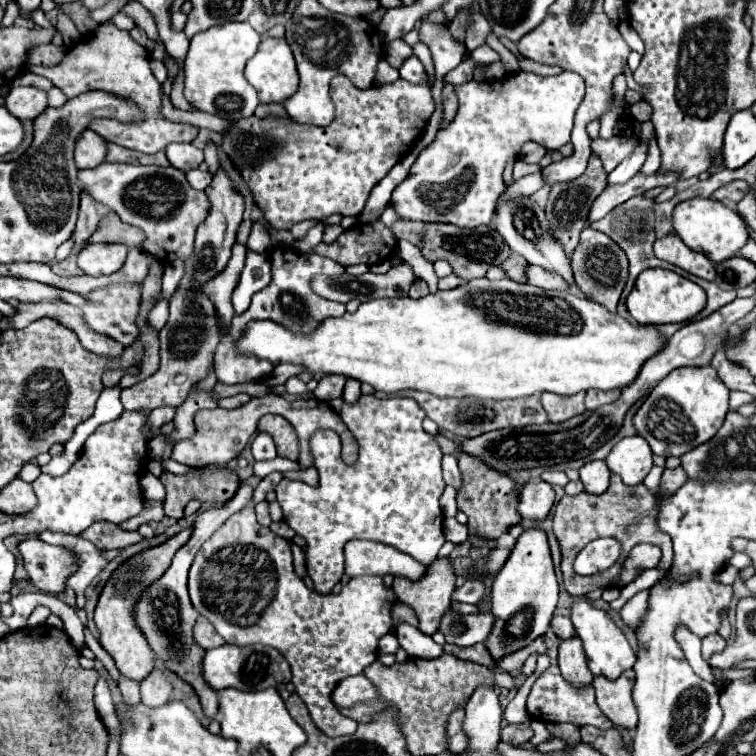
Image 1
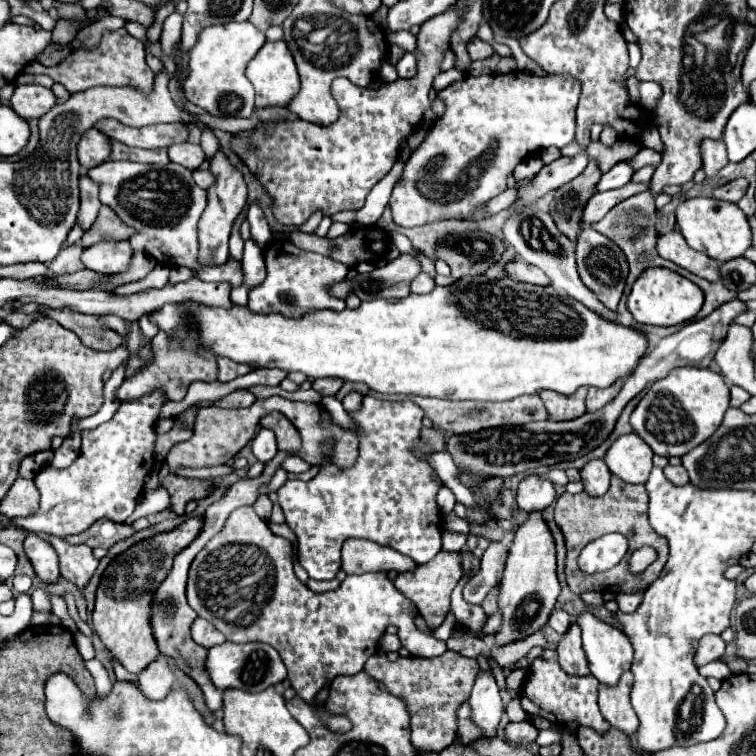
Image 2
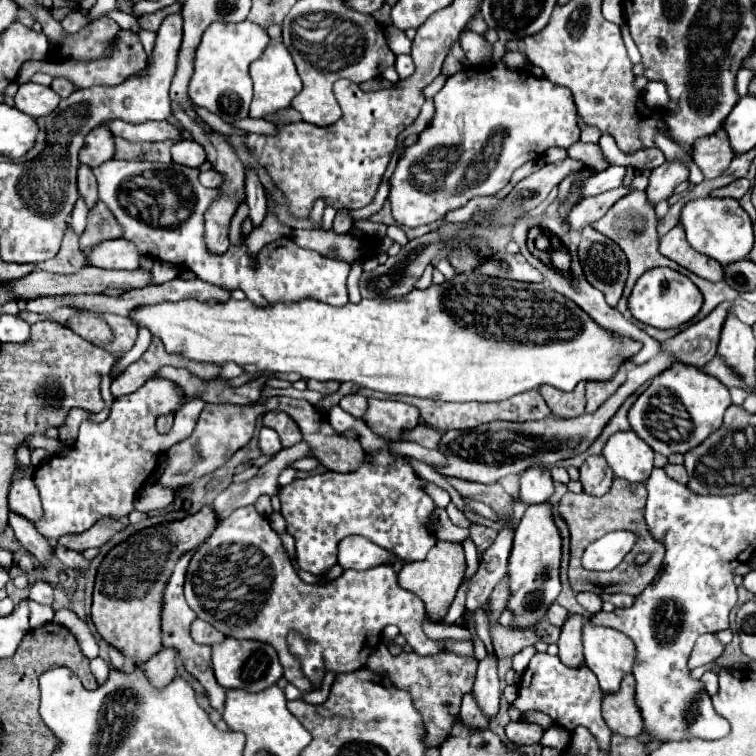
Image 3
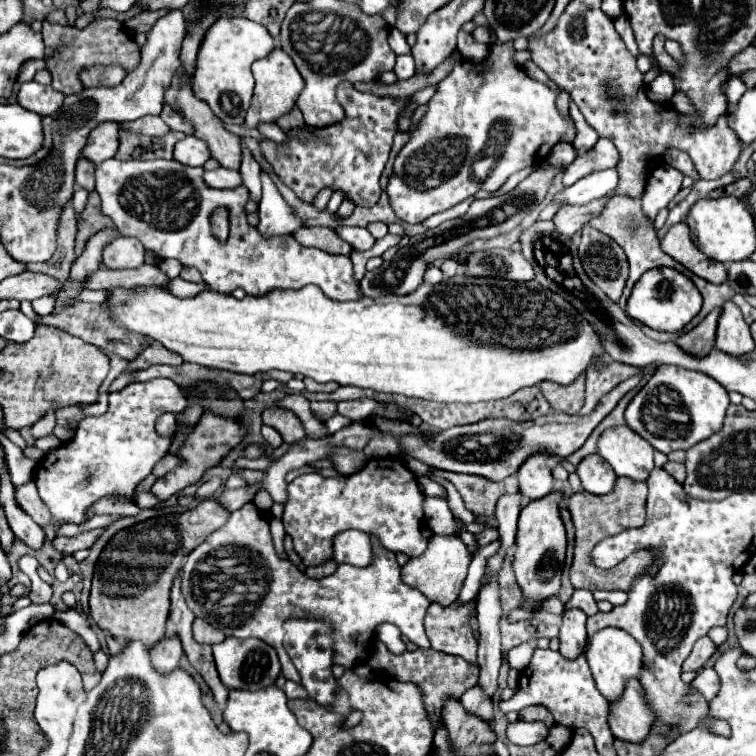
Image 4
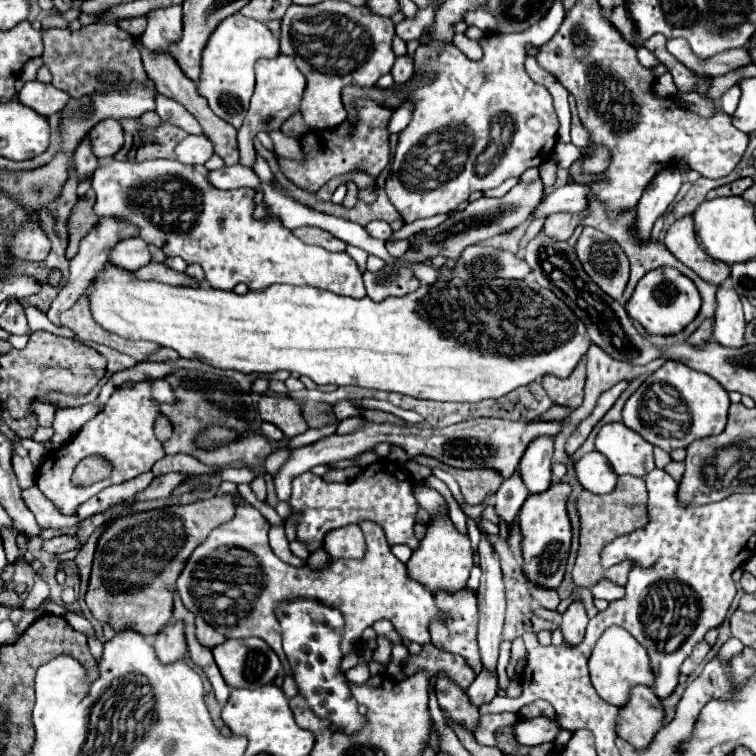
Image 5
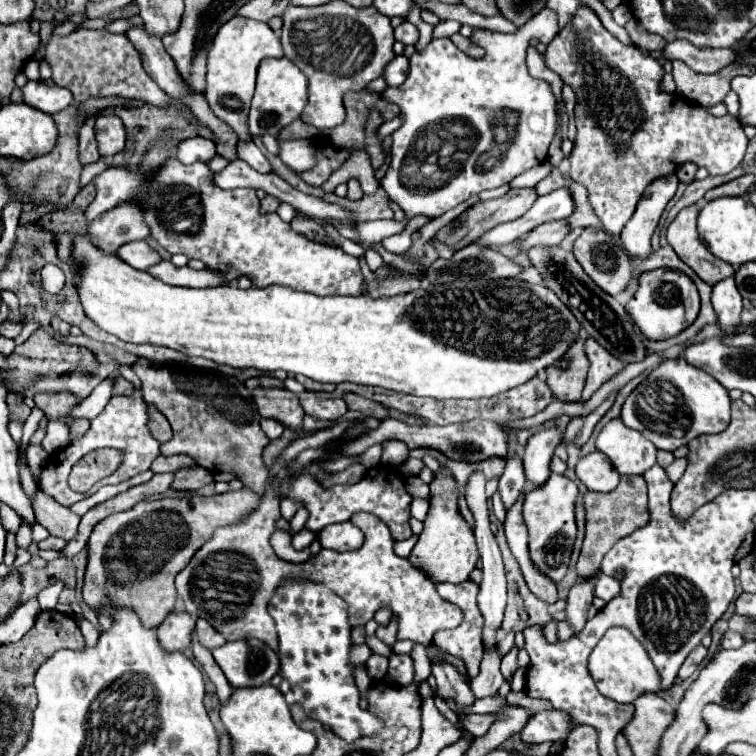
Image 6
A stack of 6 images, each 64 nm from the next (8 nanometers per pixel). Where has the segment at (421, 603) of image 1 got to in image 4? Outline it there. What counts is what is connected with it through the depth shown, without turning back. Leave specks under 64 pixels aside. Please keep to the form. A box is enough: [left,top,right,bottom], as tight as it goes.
[402,534,472,606]

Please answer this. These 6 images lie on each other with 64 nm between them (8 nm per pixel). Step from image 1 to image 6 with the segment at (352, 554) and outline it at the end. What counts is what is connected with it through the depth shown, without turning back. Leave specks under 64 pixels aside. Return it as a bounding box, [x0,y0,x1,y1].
[318,522,364,552]

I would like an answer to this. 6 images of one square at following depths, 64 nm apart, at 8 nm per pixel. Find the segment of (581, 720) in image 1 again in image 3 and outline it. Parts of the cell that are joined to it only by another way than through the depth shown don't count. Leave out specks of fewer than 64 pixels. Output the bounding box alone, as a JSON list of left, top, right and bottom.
[512,652,612,750]

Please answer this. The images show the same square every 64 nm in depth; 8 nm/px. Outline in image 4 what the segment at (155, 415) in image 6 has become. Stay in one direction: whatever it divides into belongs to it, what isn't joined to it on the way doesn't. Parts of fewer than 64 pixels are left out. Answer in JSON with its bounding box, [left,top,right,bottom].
[156,414,176,438]

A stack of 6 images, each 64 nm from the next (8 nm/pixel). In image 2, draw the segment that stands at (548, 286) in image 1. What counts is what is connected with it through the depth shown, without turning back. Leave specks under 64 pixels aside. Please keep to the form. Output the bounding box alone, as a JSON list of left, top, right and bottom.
[504,258,550,286]

